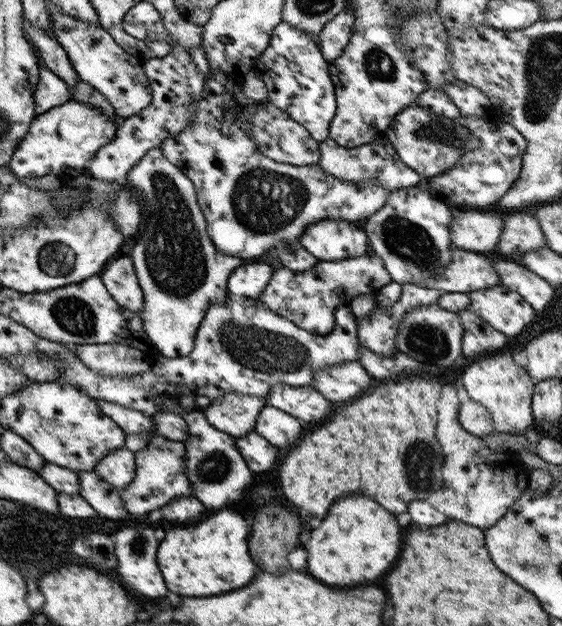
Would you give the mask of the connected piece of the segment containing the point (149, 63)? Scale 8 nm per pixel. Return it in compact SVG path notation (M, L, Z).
M178 45L168 55L142 61L142 70L150 87L150 102L135 115L123 119L107 145L95 152L87 165L87 172L96 180L124 182L127 170L144 156L146 151L158 147L167 137L173 137L191 125L194 101L200 98L204 79L210 68L202 47L183 52Z

